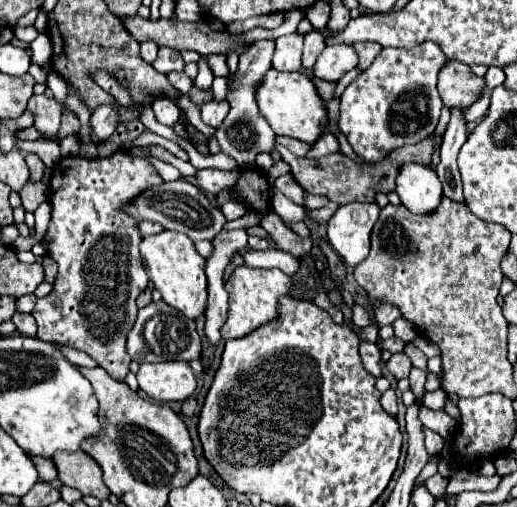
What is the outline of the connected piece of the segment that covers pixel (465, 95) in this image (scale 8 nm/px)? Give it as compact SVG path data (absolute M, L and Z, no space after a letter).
M458 61L448 63L438 75L438 91L448 109L468 109L482 95L484 87L484 77L474 75L468 65Z

